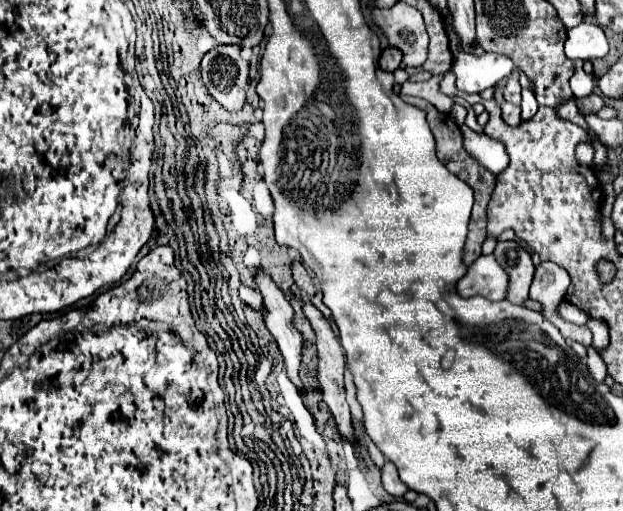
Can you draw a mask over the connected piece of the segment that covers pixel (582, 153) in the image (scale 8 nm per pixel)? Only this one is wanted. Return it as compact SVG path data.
M579 143L579 145L575 147L577 161L579 161L579 165L583 165L583 167L591 167L591 169L595 167L593 153L595 153L595 149L593 149L593 145L591 145L591 143Z

